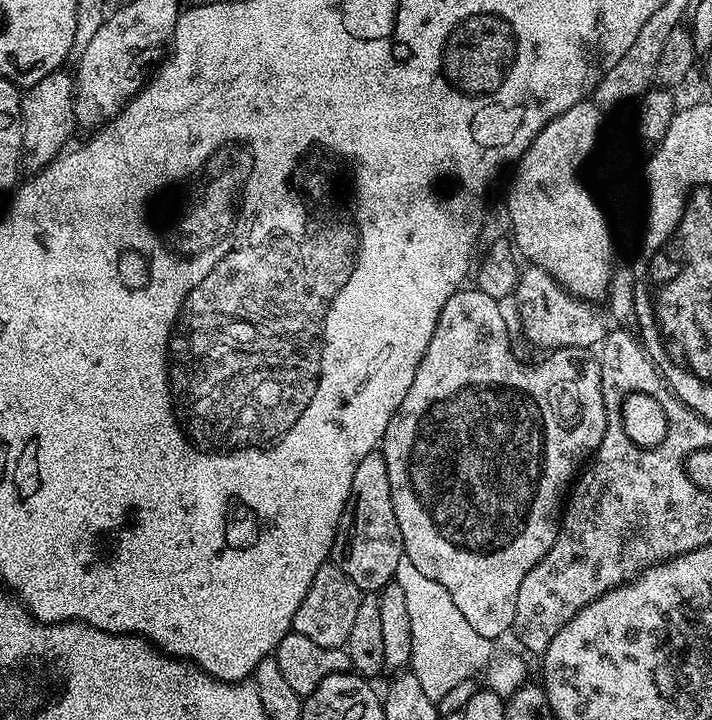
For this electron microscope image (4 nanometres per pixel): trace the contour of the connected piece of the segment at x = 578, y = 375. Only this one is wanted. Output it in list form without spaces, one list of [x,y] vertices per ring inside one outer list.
[[[475,287],[467,288],[457,290],[446,302],[446,306],[442,306],[436,329],[430,338],[430,346],[414,374],[414,382],[406,398],[402,398],[402,406],[398,406],[393,414],[388,429],[384,431],[382,451],[386,458],[386,470],[390,474],[390,498],[394,502],[398,526],[402,530],[405,557],[414,562],[414,566],[418,566],[418,570],[422,570],[426,578],[438,582],[448,591],[454,606],[462,610],[462,618],[466,618],[466,622],[470,622],[470,626],[474,626],[474,630],[478,630],[482,638],[495,641],[496,636],[502,635],[507,628],[509,631],[516,623],[514,610],[522,578],[526,578],[526,574],[547,554],[550,546],[554,546],[558,525],[562,519],[562,501],[578,469],[602,442],[604,431],[608,429],[608,411],[600,389],[600,361],[589,349],[558,348],[549,351],[545,355],[548,357],[533,368],[516,364],[512,344],[508,341],[508,324],[504,321],[503,310],[500,309],[501,301]]]

